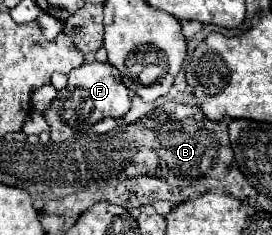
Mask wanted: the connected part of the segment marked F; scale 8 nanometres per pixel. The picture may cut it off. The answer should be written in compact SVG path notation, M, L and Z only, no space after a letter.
M85 61L81 67L73 69L67 77L69 77L67 87L57 91L55 101L51 101L51 105L43 111L43 117L51 127L51 141L65 141L75 133L87 131L105 117L119 119L129 111L131 107L129 89L121 83L119 71L111 63Z

